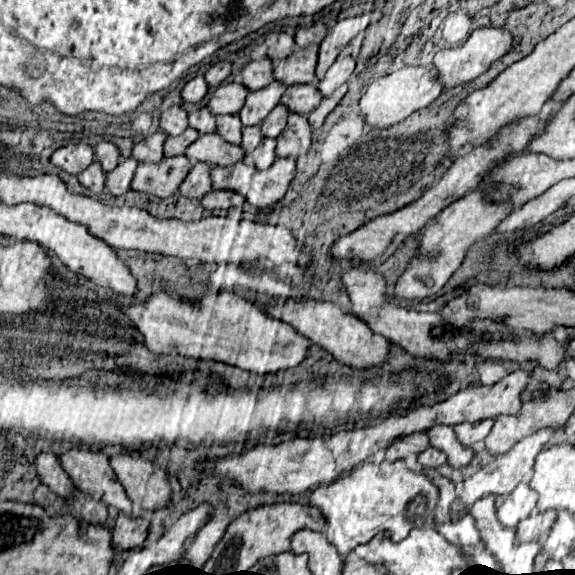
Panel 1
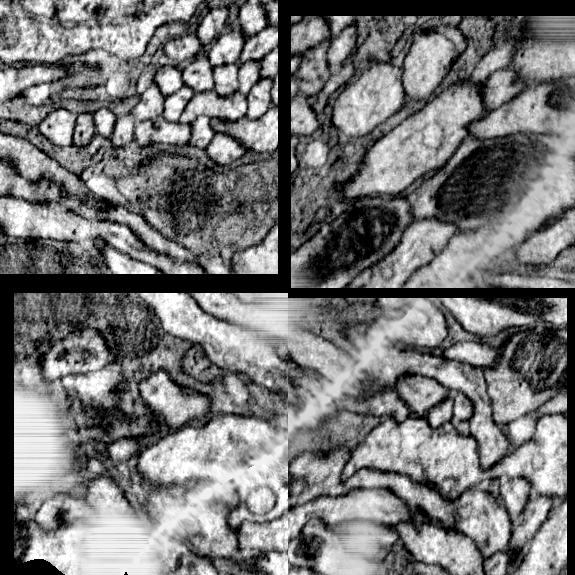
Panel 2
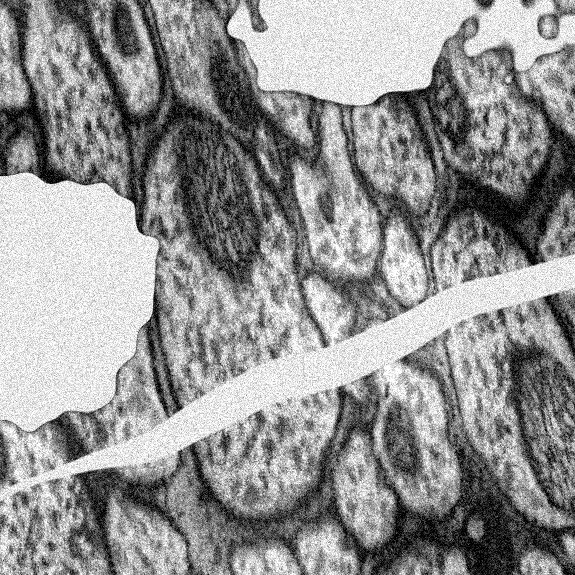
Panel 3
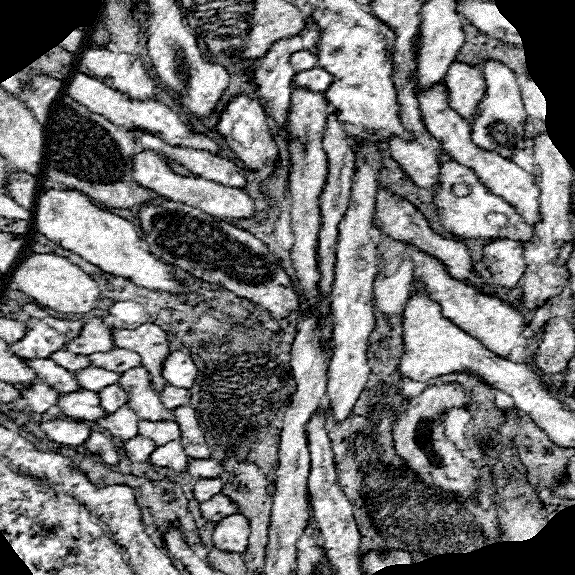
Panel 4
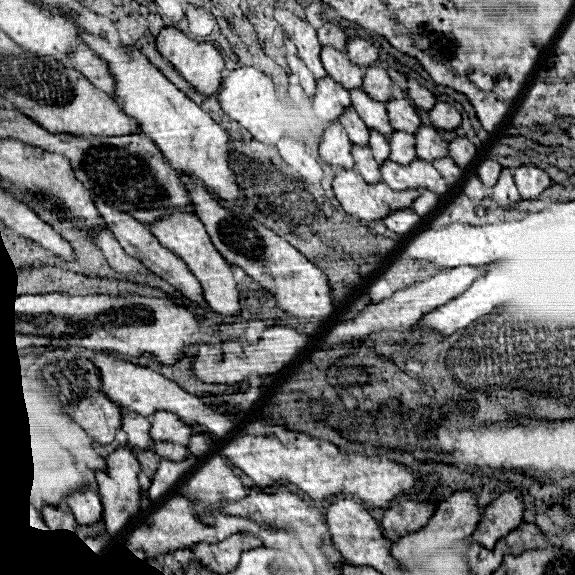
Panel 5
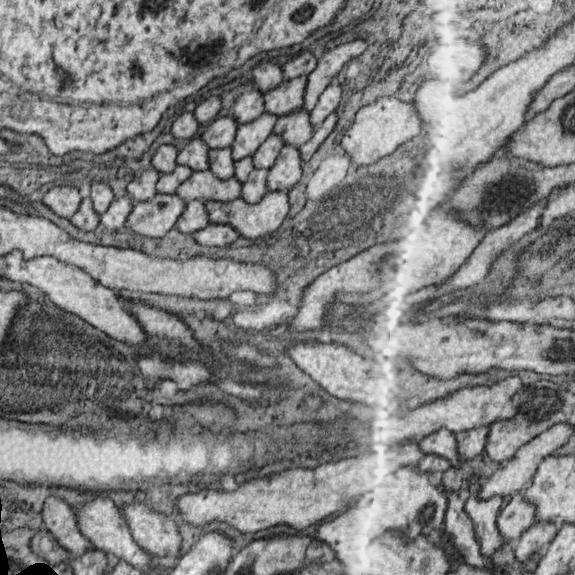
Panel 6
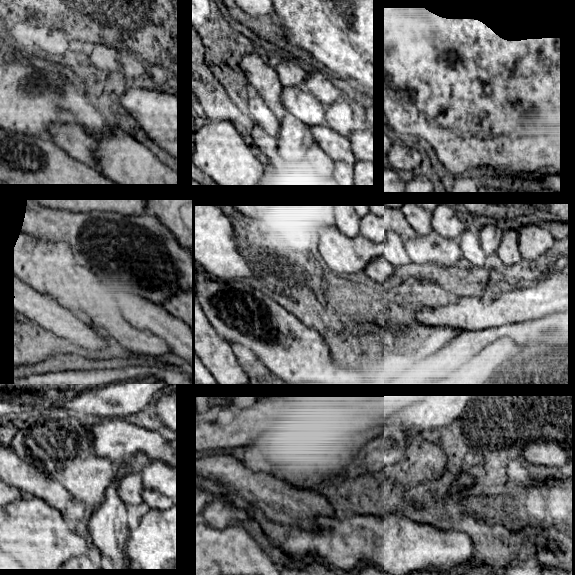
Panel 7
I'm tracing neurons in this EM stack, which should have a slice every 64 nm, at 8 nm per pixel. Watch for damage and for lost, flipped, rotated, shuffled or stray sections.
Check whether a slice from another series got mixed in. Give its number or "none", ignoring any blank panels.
3

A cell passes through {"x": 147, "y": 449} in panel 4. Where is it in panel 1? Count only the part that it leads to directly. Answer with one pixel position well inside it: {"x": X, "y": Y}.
{"x": 174, "y": 121}

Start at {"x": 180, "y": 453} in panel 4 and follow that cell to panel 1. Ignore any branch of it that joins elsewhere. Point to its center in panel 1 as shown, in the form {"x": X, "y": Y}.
{"x": 149, "y": 150}

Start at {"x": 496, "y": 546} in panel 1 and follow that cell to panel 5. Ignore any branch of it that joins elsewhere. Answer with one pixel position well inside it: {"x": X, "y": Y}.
{"x": 118, "y": 485}

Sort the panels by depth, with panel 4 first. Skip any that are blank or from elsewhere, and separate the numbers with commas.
4, 2, 7, 5, 6, 1

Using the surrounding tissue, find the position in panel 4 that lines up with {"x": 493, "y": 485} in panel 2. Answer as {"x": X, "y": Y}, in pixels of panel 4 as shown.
{"x": 366, "y": 0}

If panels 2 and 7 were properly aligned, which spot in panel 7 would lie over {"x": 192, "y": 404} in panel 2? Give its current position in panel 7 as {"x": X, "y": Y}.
{"x": 428, "y": 494}

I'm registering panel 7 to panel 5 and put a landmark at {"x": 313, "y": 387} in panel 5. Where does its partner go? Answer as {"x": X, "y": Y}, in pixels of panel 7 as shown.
{"x": 347, "y": 472}

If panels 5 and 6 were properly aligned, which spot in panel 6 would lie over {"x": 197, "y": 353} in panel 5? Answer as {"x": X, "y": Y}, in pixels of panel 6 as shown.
{"x": 411, "y": 361}

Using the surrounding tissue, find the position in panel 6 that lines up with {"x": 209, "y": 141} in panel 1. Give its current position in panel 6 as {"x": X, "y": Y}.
{"x": 196, "y": 182}

